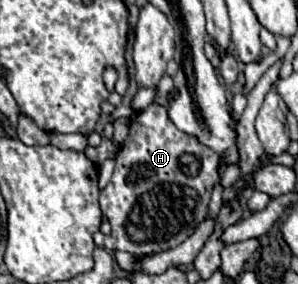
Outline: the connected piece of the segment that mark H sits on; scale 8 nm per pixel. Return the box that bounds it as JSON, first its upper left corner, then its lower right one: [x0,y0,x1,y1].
[100,106,216,256]

